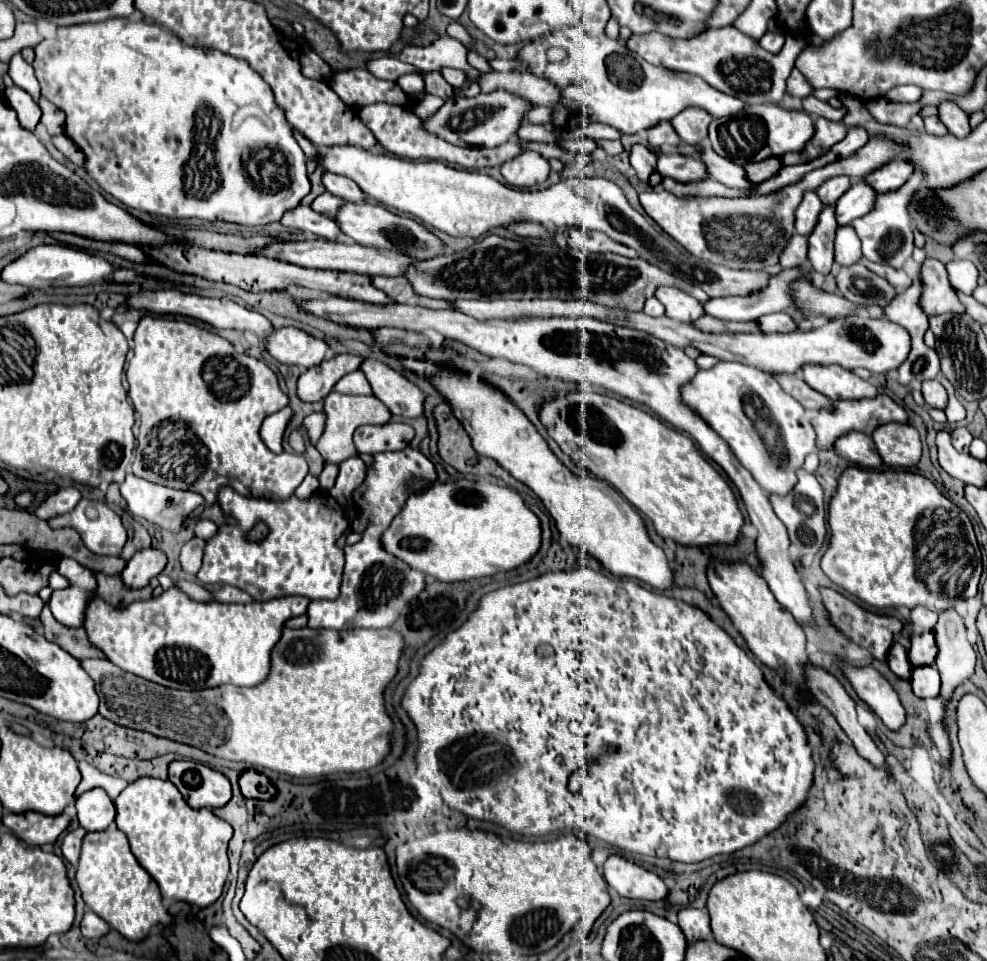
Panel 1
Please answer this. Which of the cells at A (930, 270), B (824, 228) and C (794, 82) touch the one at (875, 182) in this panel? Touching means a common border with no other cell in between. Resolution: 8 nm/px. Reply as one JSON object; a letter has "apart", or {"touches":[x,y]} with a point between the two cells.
{"A":"apart","B":"apart","C":"apart"}

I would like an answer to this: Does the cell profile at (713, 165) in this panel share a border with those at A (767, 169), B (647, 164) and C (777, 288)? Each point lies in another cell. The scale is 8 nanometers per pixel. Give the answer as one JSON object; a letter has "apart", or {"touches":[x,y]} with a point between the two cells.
{"A":{"touches":[746,177]},"B":"apart","C":"apart"}

